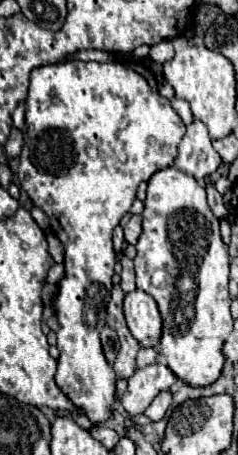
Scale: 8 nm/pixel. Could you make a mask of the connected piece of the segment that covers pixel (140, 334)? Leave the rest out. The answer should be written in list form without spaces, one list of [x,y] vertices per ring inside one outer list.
[[[143,290],[129,292],[125,296],[125,318],[135,340],[147,348],[157,346],[161,340],[161,314],[157,302]]]

